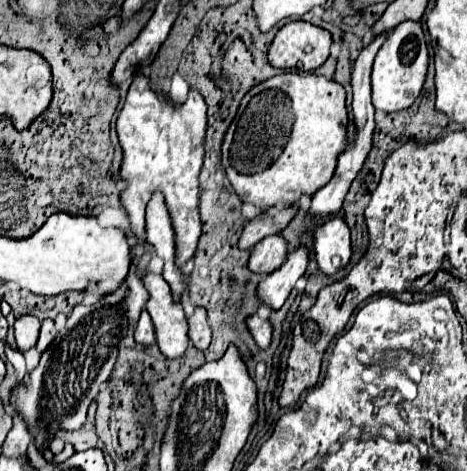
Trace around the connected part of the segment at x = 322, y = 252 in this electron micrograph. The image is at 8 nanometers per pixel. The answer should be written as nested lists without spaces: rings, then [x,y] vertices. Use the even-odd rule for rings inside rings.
[[[329,218],[317,224],[313,230],[313,252],[319,270],[335,274],[339,268],[349,264],[351,258],[351,232],[341,218]]]

